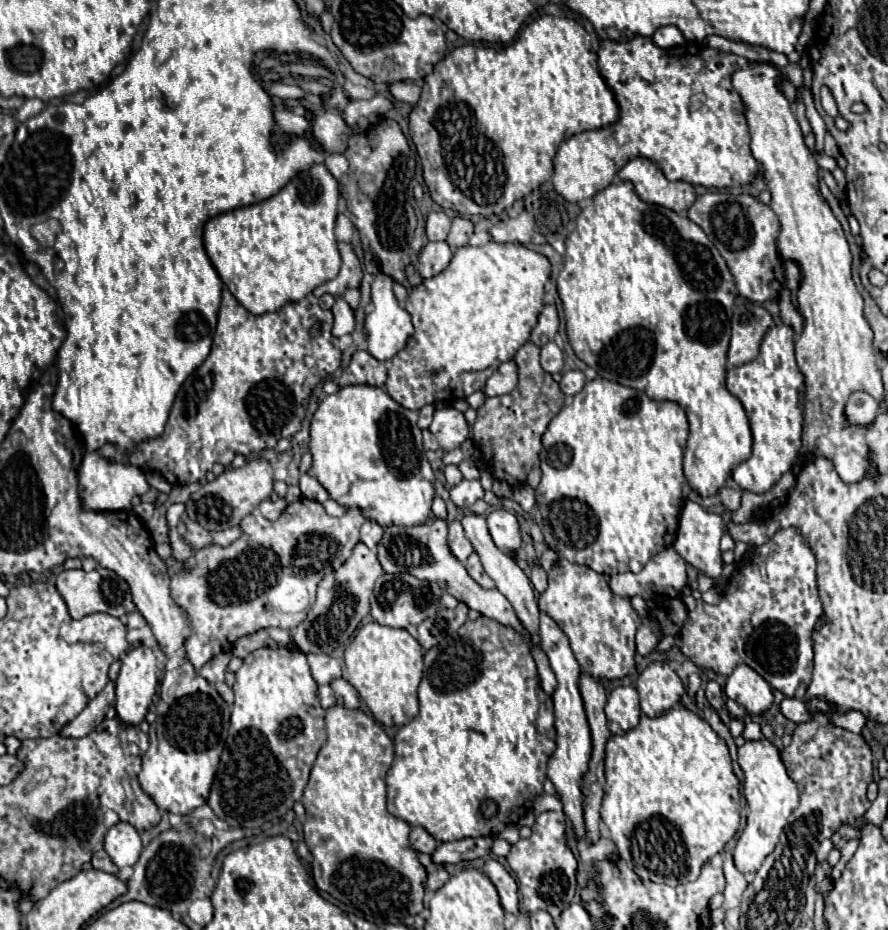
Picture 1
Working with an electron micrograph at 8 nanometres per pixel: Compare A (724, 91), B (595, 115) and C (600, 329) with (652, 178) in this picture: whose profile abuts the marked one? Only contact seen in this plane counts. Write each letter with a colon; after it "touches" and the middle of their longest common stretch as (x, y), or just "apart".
A: touches (658, 167)
B: apart
C: touches (650, 202)

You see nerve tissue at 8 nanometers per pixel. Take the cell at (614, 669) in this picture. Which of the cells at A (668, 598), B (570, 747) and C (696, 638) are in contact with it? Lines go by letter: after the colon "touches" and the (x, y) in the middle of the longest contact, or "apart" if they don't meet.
A: touches (613, 592)
B: touches (565, 636)
C: apart

